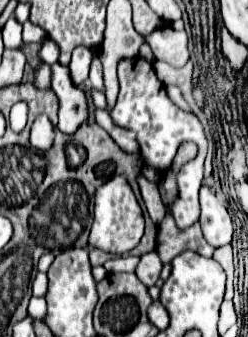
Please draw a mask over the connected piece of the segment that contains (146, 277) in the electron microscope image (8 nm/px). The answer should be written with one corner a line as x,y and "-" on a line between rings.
147,253
141,257
141,263
139,263
135,273
147,287
151,287
157,283
161,269
163,269
163,263
159,261
159,253

